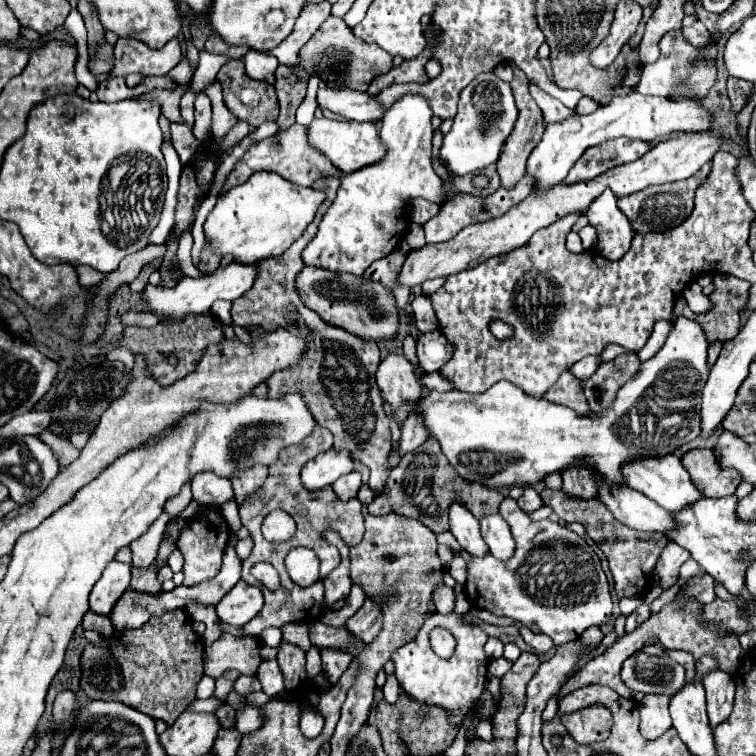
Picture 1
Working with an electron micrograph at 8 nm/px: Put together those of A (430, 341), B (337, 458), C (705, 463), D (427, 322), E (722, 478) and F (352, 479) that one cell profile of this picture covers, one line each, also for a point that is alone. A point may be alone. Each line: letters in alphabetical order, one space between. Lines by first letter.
A
B
C E
D
F

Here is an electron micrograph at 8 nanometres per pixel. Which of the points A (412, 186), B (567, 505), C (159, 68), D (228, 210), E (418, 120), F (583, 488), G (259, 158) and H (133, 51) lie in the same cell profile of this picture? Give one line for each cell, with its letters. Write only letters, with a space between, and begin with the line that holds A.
A E
B
C H
D
F
G

